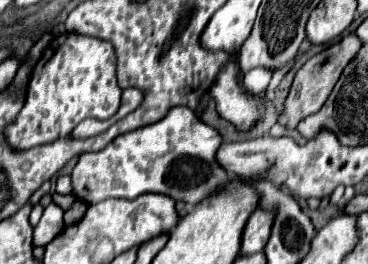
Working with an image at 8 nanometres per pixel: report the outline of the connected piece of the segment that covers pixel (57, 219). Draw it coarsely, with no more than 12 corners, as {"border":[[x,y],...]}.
{"border":[[52,202],[34,228],[34,246],[64,230],[64,210]]}

